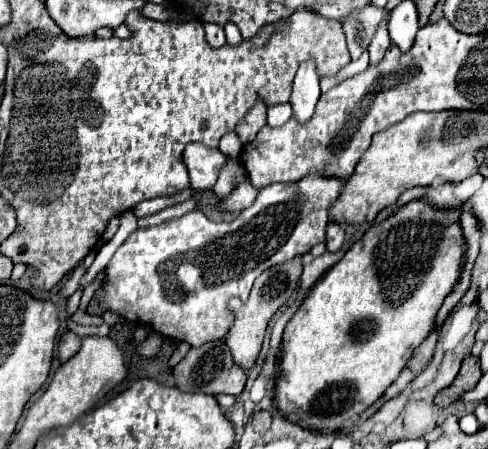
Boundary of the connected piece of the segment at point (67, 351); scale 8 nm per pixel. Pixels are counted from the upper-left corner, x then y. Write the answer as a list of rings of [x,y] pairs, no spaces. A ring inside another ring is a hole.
[[[66,331],[60,339],[60,347],[58,347],[58,355],[60,355],[60,361],[66,363],[70,357],[74,357],[82,347],[82,339],[72,333],[72,331]]]

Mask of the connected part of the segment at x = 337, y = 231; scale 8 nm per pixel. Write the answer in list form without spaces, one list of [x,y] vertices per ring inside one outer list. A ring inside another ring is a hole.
[[[330,221],[328,227],[326,227],[326,247],[328,251],[338,251],[344,243],[344,229],[342,225]]]

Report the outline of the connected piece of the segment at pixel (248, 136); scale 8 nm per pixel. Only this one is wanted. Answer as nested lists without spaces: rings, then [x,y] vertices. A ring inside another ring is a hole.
[[[256,101],[256,105],[244,115],[244,119],[236,125],[236,135],[242,143],[250,143],[256,133],[266,125],[266,105],[264,101]]]

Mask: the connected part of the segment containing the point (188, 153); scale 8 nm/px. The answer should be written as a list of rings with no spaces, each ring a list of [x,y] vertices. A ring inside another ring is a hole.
[[[188,143],[182,153],[184,165],[188,167],[192,189],[212,189],[220,165],[224,165],[224,153],[220,155],[218,149],[206,147],[204,143]]]

